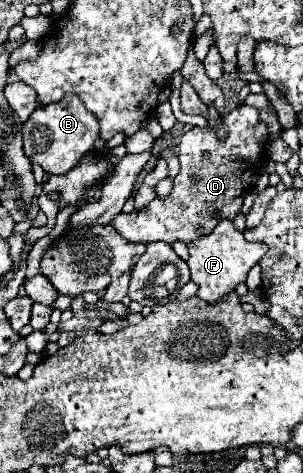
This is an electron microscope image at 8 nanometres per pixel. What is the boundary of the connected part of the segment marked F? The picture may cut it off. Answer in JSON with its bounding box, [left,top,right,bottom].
[187,220,267,304]

